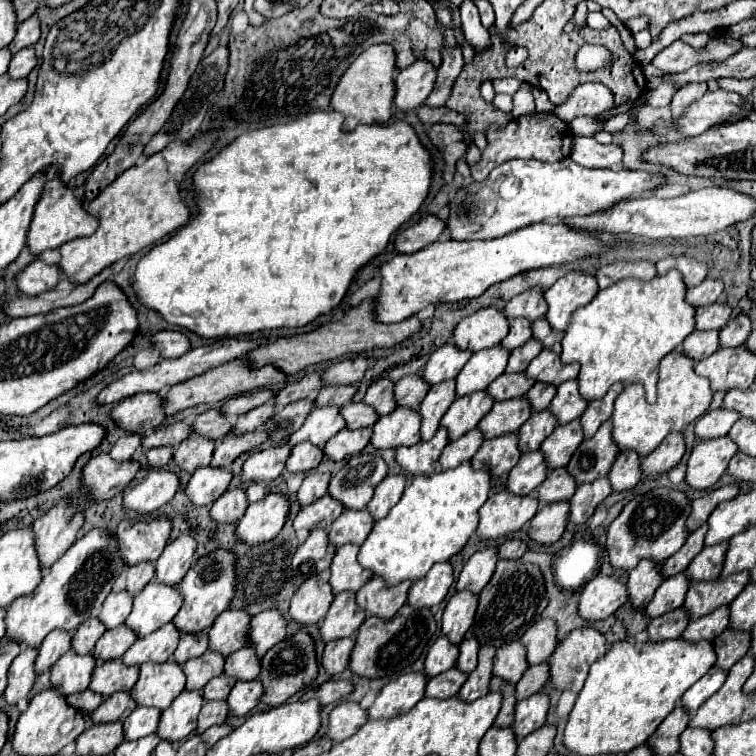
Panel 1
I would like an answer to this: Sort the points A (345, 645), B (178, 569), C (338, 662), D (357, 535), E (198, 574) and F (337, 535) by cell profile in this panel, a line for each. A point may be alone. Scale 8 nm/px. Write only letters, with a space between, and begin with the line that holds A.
A C
B
D F
E

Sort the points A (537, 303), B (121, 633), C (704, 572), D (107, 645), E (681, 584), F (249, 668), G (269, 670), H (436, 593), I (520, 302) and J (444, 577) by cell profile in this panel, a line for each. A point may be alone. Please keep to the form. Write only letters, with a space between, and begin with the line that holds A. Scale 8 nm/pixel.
A I
B D
C
E
F
G
H J

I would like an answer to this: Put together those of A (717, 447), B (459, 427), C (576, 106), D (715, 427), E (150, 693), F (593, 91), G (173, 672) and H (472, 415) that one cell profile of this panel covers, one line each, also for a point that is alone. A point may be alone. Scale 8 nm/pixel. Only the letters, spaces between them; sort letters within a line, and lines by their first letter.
A
B H
C F
D
E G

